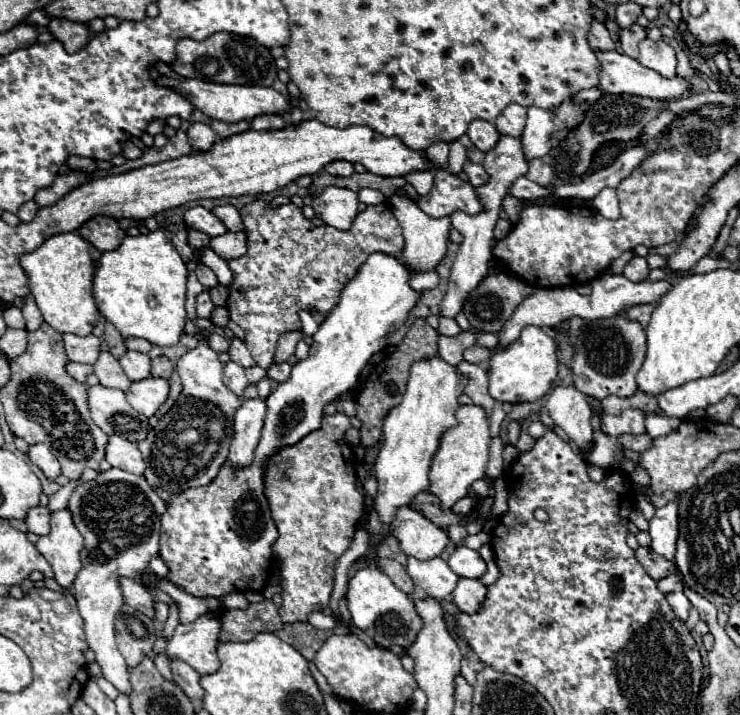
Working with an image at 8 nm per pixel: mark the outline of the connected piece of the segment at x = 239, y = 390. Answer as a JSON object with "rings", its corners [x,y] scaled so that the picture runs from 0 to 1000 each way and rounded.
{"rings":[[[315,505],[304,508],[304,538],[318,550],[318,552],[328,552],[331,541],[336,538],[334,527],[331,527],[331,516]]]}

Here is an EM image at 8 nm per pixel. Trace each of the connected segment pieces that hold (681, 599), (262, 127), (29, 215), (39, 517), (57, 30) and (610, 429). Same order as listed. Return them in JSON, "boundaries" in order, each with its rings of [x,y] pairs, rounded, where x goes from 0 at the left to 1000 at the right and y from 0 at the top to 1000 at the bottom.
{"boundaries":[[[[901,829],[901,841],[904,841],[909,857],[912,857],[918,866],[926,869],[928,860],[931,860],[931,849],[934,849],[931,838],[928,838],[923,829]]],[[[350,161],[339,169],[339,178],[345,183],[361,183],[361,180],[382,180],[388,172],[382,161]]],[[[36,281],[36,284],[31,284],[28,287],[28,292],[26,292],[26,298],[23,298],[23,303],[28,306],[28,309],[42,309],[45,303],[47,303],[47,298],[50,298],[50,284],[47,281]]],[[[45,709],[36,723],[36,743],[47,748],[64,748],[66,745],[66,712],[64,709]]],[[[69,27],[64,38],[66,38],[66,46],[77,57],[85,60],[85,66],[91,69],[91,74],[107,71],[123,55],[123,46],[120,46],[118,35],[99,32],[99,29],[91,29],[91,27]]],[[[845,572],[836,580],[815,580],[812,583],[812,603],[828,608],[869,608],[872,606],[872,583],[874,578],[866,572]]]]}

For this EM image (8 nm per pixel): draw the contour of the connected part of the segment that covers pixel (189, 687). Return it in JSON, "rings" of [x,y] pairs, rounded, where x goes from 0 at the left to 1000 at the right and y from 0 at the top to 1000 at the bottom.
{"rings":[[[231,922],[231,938],[234,938],[236,955],[250,966],[250,972],[255,978],[274,975],[274,964],[269,961],[269,941],[258,930],[253,930],[250,924],[242,924],[242,922]]]}

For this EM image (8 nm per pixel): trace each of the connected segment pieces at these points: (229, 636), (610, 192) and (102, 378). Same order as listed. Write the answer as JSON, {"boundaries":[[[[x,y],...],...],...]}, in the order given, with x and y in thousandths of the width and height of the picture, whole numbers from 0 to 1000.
{"boundaries":[[[[355,838],[350,843],[336,843],[334,852],[312,852],[299,863],[299,888],[296,897],[339,897],[347,885],[355,883],[377,883],[382,877],[382,869],[377,863],[377,852],[366,838]]],[[[815,264],[804,278],[801,290],[807,298],[812,298],[820,306],[834,306],[836,303],[836,281],[834,281],[834,267],[831,264]]],[[[139,491],[134,497],[131,508],[126,510],[126,522],[131,524],[131,530],[139,541],[155,541],[155,544],[172,547],[174,538],[177,538],[177,530],[166,522],[161,505],[145,491]]]]}

